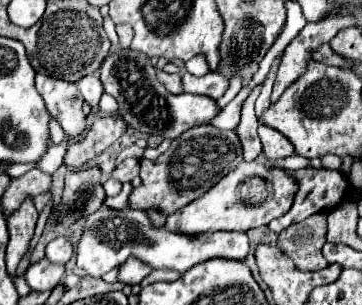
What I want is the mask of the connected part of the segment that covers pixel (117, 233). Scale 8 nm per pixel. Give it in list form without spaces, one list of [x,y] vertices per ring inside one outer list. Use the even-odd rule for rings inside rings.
[[[101,207],[95,215],[87,217],[81,241],[77,245],[77,267],[81,267],[91,277],[101,277],[113,267],[119,267],[129,255],[135,255],[153,269],[177,269],[185,273],[191,267],[217,257],[245,261],[247,253],[249,253],[249,241],[245,233],[217,231],[217,233],[187,237],[181,233],[171,233],[165,227],[153,227],[145,211],[133,211],[133,209],[115,211]]]

